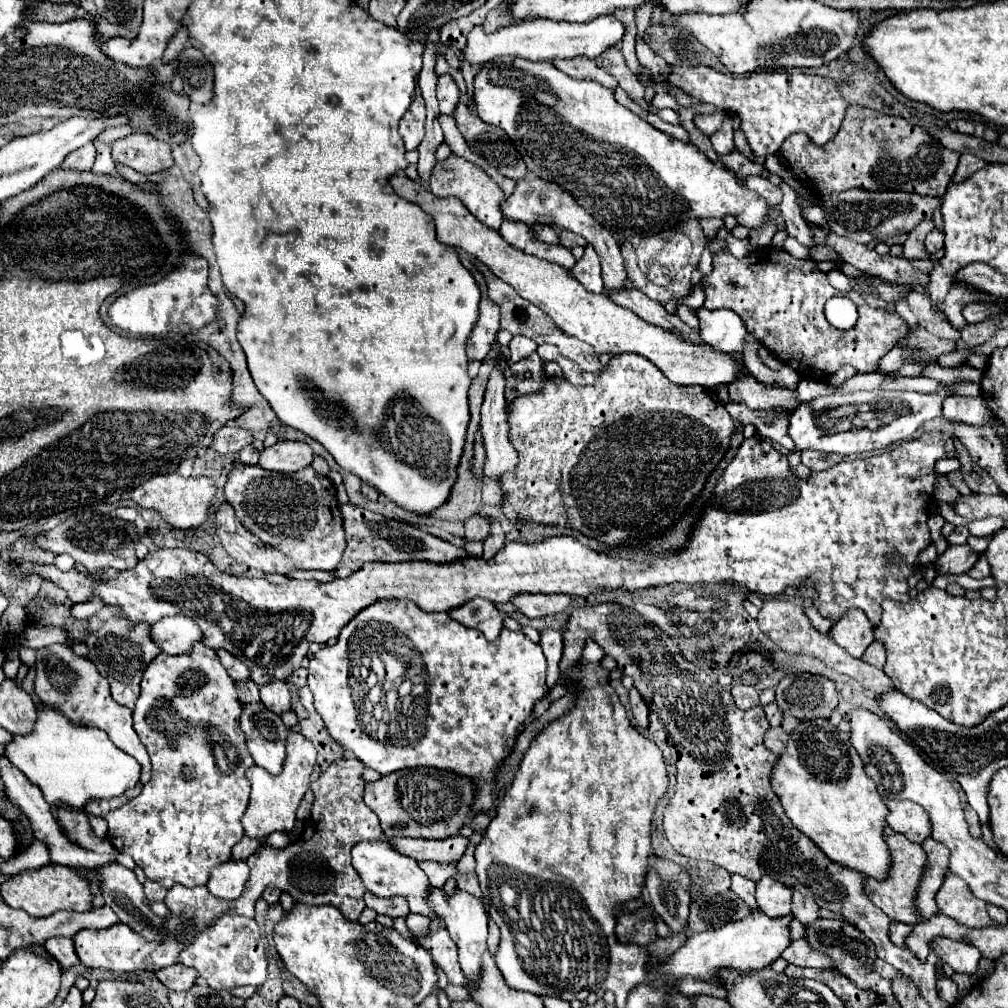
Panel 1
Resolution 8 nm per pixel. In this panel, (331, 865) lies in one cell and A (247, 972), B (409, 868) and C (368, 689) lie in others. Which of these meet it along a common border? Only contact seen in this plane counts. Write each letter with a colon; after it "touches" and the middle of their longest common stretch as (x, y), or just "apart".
A: touches (242, 914)
B: touches (352, 864)
C: touches (360, 761)

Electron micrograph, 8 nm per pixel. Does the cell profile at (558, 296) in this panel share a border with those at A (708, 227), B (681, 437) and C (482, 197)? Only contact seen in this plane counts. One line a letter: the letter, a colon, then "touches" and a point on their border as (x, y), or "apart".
A: apart
B: touches (661, 371)
C: touches (464, 205)

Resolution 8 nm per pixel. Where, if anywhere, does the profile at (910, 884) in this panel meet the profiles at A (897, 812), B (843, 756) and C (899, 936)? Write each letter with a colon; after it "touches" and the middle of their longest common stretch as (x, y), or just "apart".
A: touches (904, 835)
B: touches (891, 859)
C: touches (903, 922)

